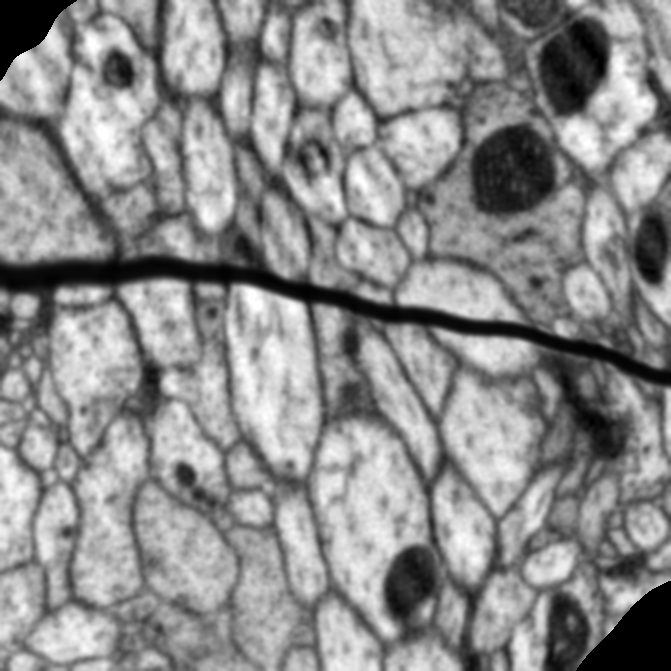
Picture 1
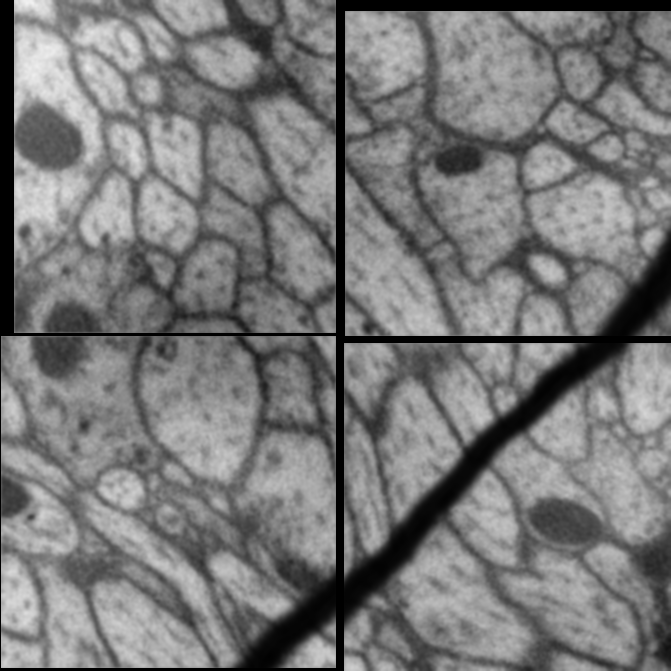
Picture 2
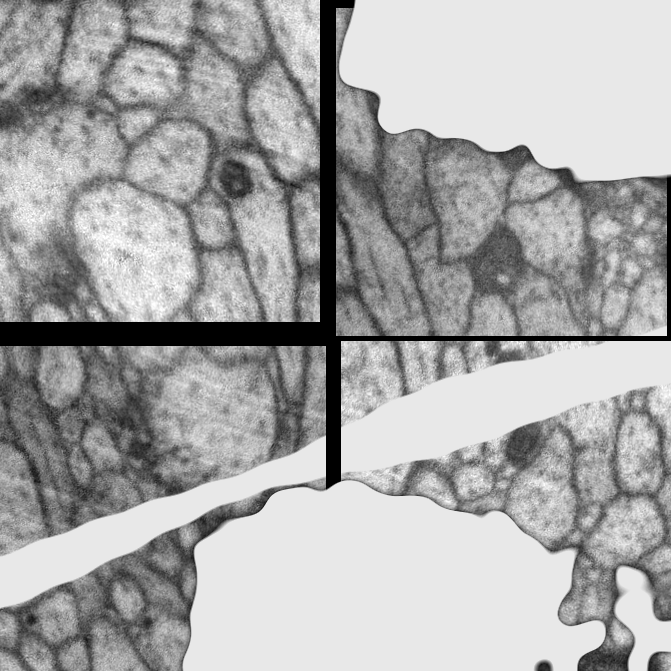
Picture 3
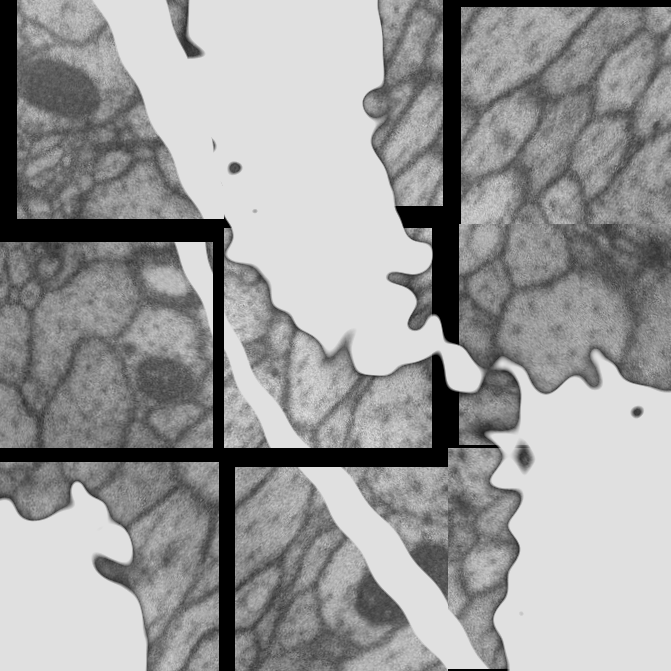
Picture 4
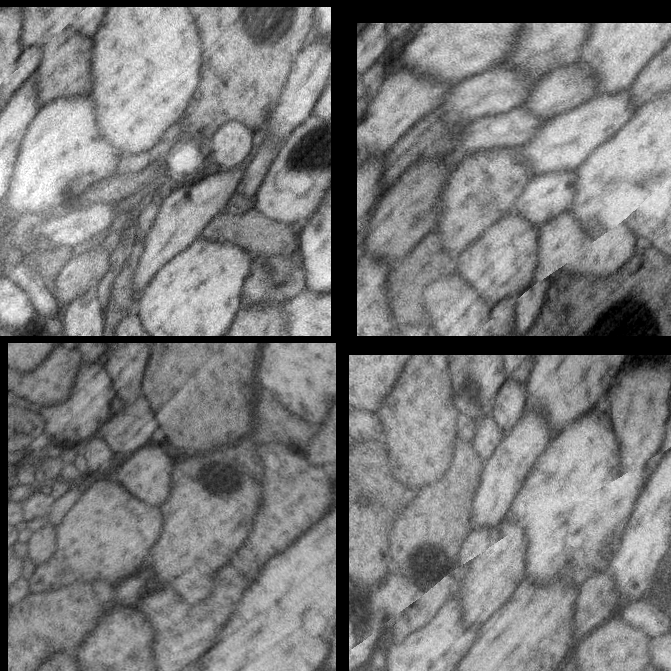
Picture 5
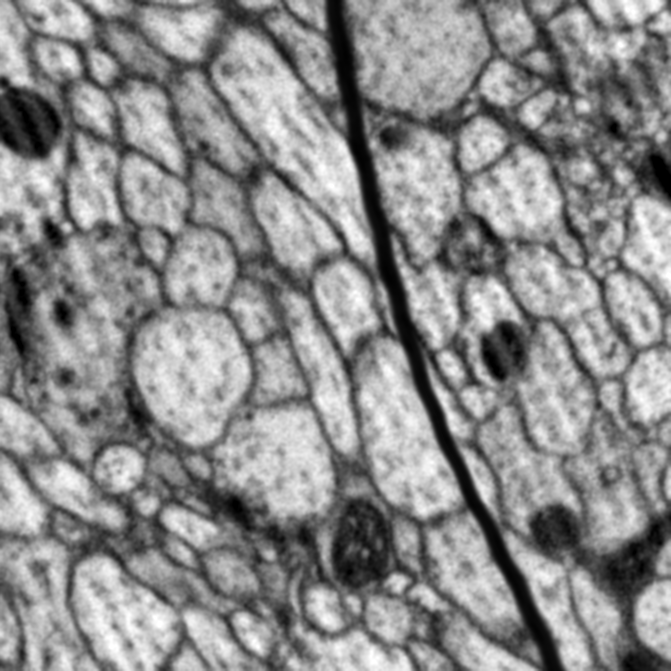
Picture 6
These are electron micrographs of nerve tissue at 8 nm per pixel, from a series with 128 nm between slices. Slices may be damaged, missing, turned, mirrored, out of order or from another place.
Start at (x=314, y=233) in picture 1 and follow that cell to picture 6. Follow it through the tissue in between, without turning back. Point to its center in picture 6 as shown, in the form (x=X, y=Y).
(x=218, y=202)

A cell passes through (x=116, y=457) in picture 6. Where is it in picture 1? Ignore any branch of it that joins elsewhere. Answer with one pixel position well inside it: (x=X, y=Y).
(x=586, y=296)

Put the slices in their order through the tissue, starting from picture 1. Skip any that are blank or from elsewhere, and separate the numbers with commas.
1, 5, 2, 6, 3, 4

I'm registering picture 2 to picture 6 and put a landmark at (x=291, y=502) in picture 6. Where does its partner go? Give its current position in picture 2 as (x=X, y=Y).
(x=300, y=535)

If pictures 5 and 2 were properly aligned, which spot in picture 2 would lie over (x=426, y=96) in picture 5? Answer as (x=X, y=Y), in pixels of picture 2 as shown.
(x=243, y=80)

